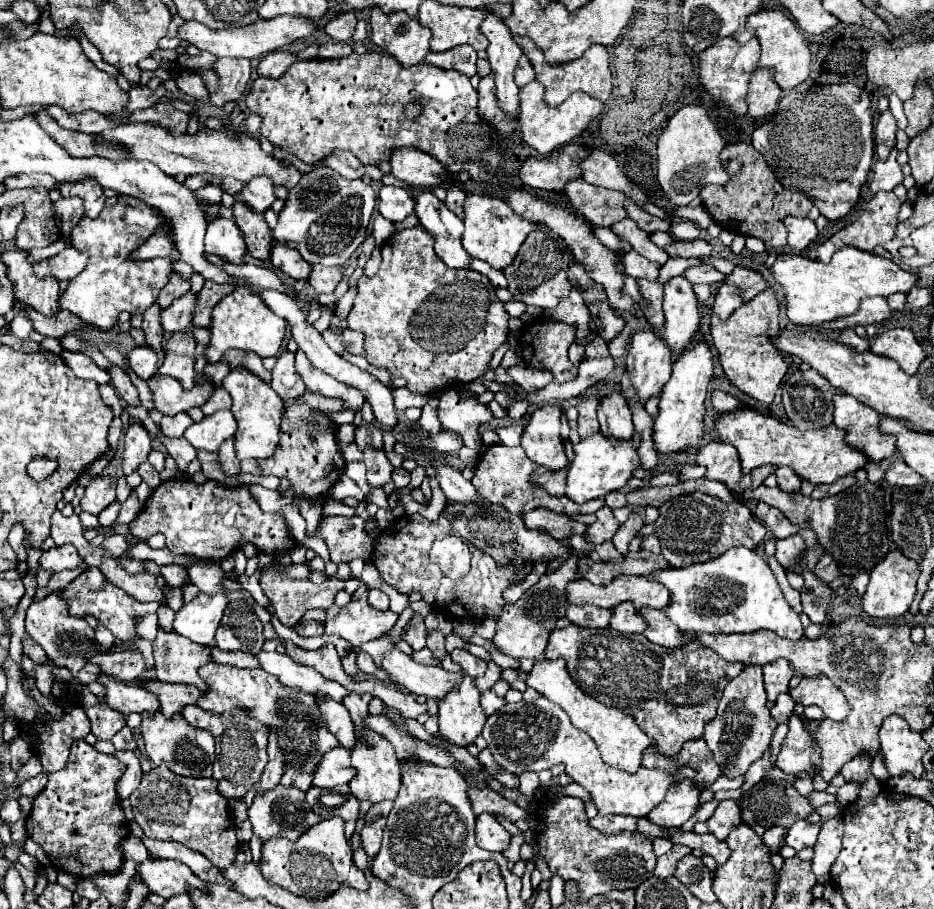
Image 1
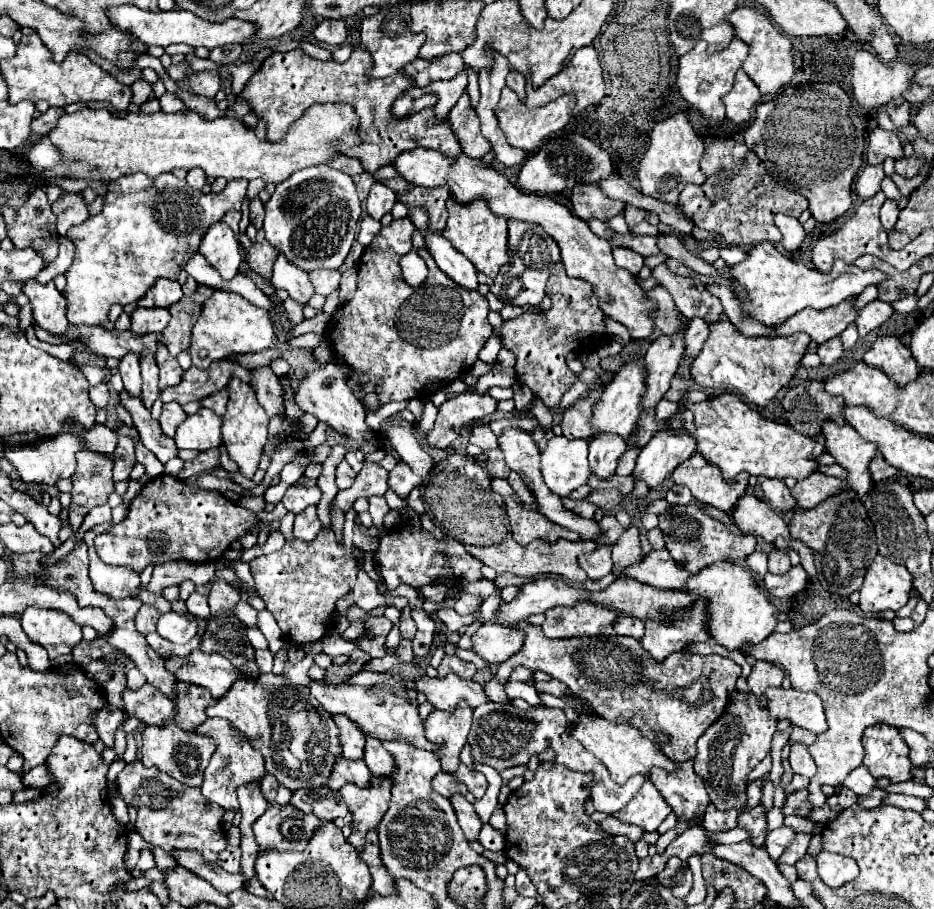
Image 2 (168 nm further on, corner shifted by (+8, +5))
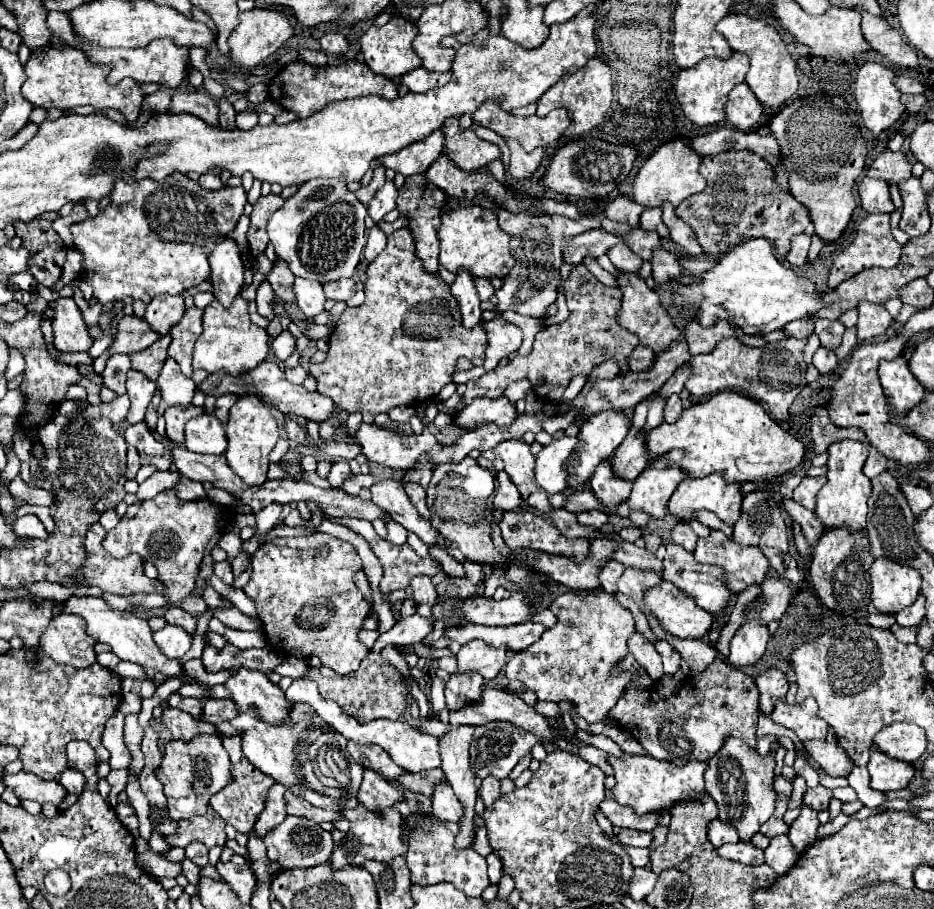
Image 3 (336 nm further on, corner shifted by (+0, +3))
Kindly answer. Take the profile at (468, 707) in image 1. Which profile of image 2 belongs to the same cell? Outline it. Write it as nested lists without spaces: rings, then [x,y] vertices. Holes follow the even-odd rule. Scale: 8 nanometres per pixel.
[[[460,700],[456,710],[432,710],[426,718],[426,736],[432,742],[444,744],[442,752],[438,754],[442,762],[442,770],[452,774],[460,764],[460,750],[466,744],[466,736],[470,732],[470,720],[472,720],[472,708],[466,704],[466,700]]]

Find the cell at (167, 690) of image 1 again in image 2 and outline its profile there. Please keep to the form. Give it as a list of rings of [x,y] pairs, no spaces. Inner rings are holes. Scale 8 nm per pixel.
[[[178,682],[174,692],[174,724],[186,732],[192,732],[196,724],[202,724],[206,720],[204,710],[208,708],[208,704],[214,704],[214,698],[210,696],[210,692],[204,692],[204,688],[184,682]]]

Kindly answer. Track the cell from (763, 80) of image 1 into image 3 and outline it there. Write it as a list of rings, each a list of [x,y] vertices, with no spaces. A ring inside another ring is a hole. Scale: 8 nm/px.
[[[746,82],[738,84],[730,94],[726,102],[726,120],[734,124],[738,130],[748,130],[752,128],[760,116],[762,116],[762,106],[756,102],[756,96],[748,88]]]

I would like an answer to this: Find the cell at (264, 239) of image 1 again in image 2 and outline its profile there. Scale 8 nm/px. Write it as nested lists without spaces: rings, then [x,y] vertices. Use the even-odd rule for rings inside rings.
[[[238,232],[238,242],[240,242],[242,250],[246,252],[248,266],[254,272],[258,272],[260,276],[264,276],[266,280],[270,280],[270,276],[272,276],[272,260],[278,256],[276,248],[272,248],[272,244],[268,244],[268,240],[250,242],[250,238],[244,232]]]

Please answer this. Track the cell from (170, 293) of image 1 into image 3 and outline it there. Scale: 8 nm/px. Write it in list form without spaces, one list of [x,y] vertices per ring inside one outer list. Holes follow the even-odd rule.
[[[162,294],[156,296],[144,314],[144,320],[150,324],[150,328],[154,332],[158,332],[160,336],[166,336],[170,332],[172,326],[176,326],[184,314],[184,298],[182,296],[170,296],[170,294]]]

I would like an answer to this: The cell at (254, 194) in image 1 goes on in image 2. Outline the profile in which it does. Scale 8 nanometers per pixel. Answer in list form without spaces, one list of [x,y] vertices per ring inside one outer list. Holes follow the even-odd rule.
[[[144,174],[120,176],[116,182],[108,184],[108,194],[104,198],[104,208],[100,214],[90,216],[86,222],[72,226],[68,230],[68,238],[76,246],[76,256],[72,266],[66,272],[66,290],[62,292],[68,306],[68,322],[70,324],[104,324],[108,322],[110,306],[114,304],[132,304],[138,302],[140,296],[148,292],[156,278],[176,280],[184,262],[192,252],[198,250],[198,244],[214,222],[220,222],[228,210],[240,210],[242,200],[246,198],[248,180],[230,180],[226,188],[218,194],[202,194],[200,190],[190,188],[186,182],[180,182],[176,176],[162,174],[158,178],[148,178]],[[168,206],[168,226],[164,228],[160,222],[160,208]]]

